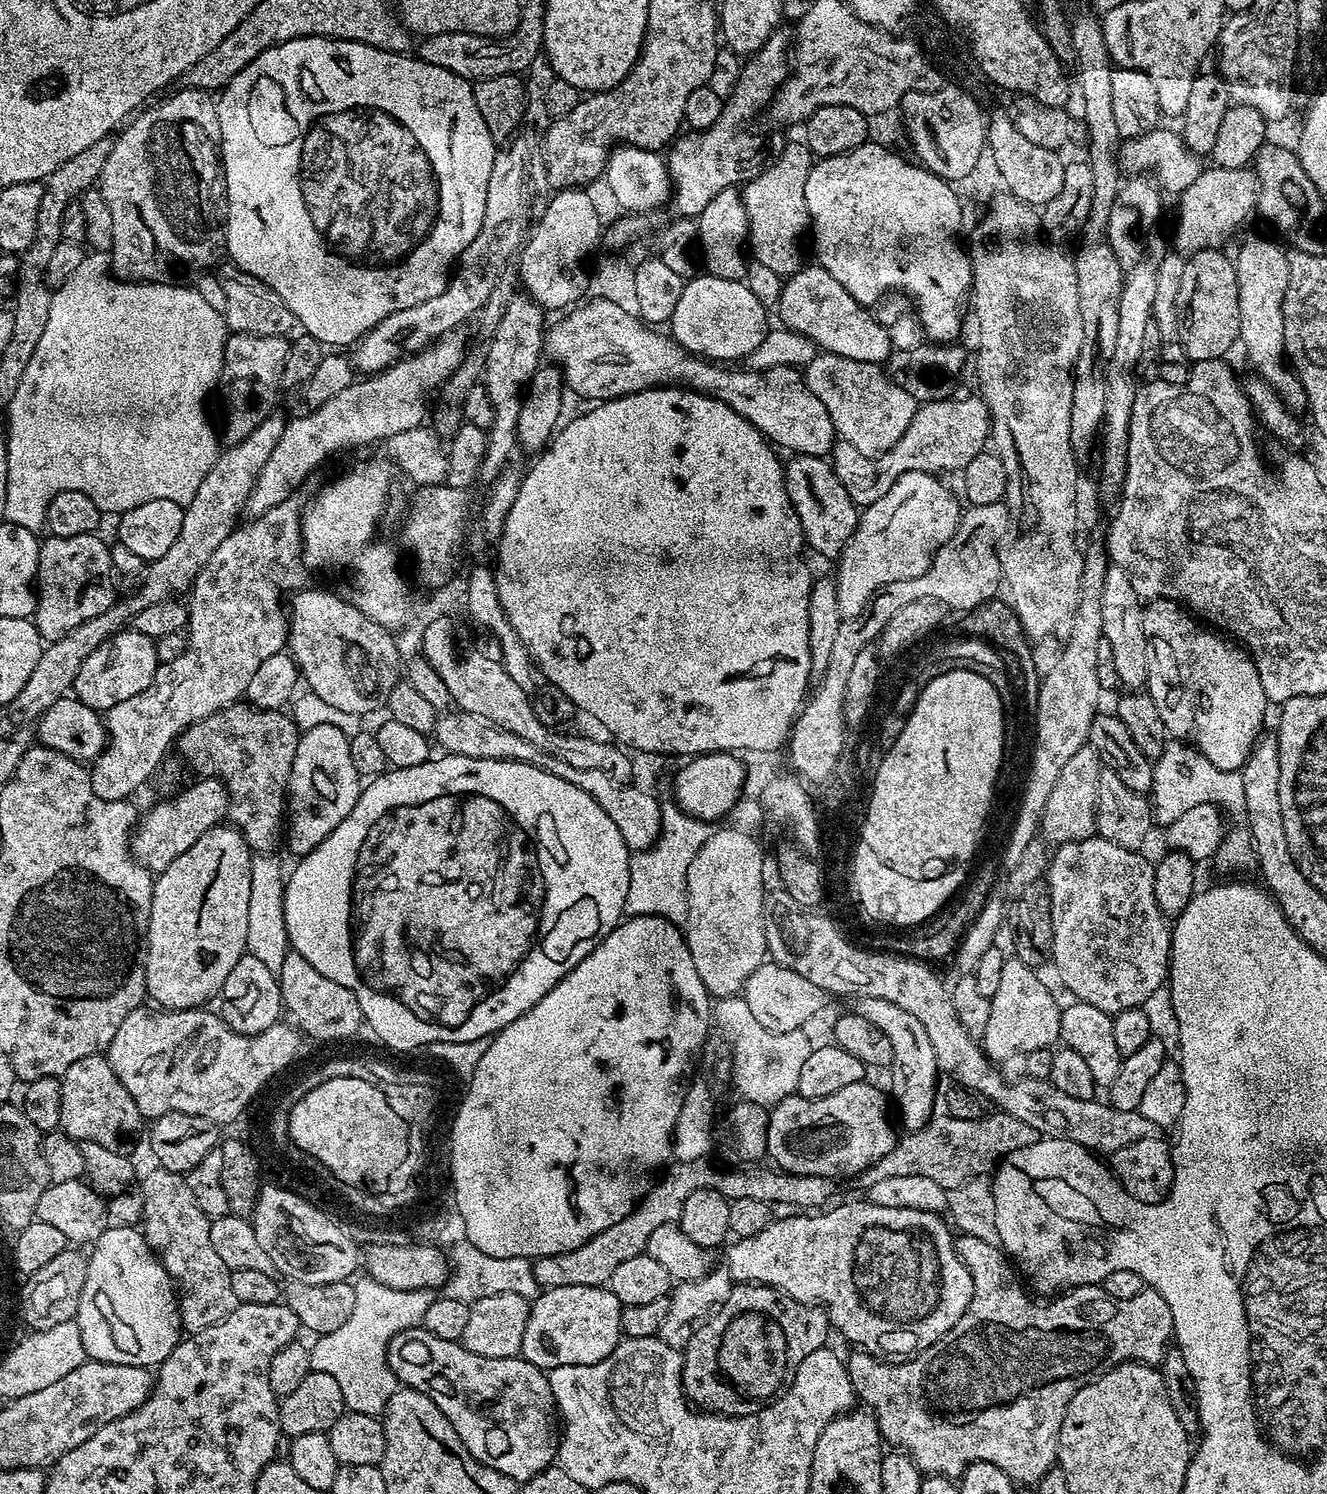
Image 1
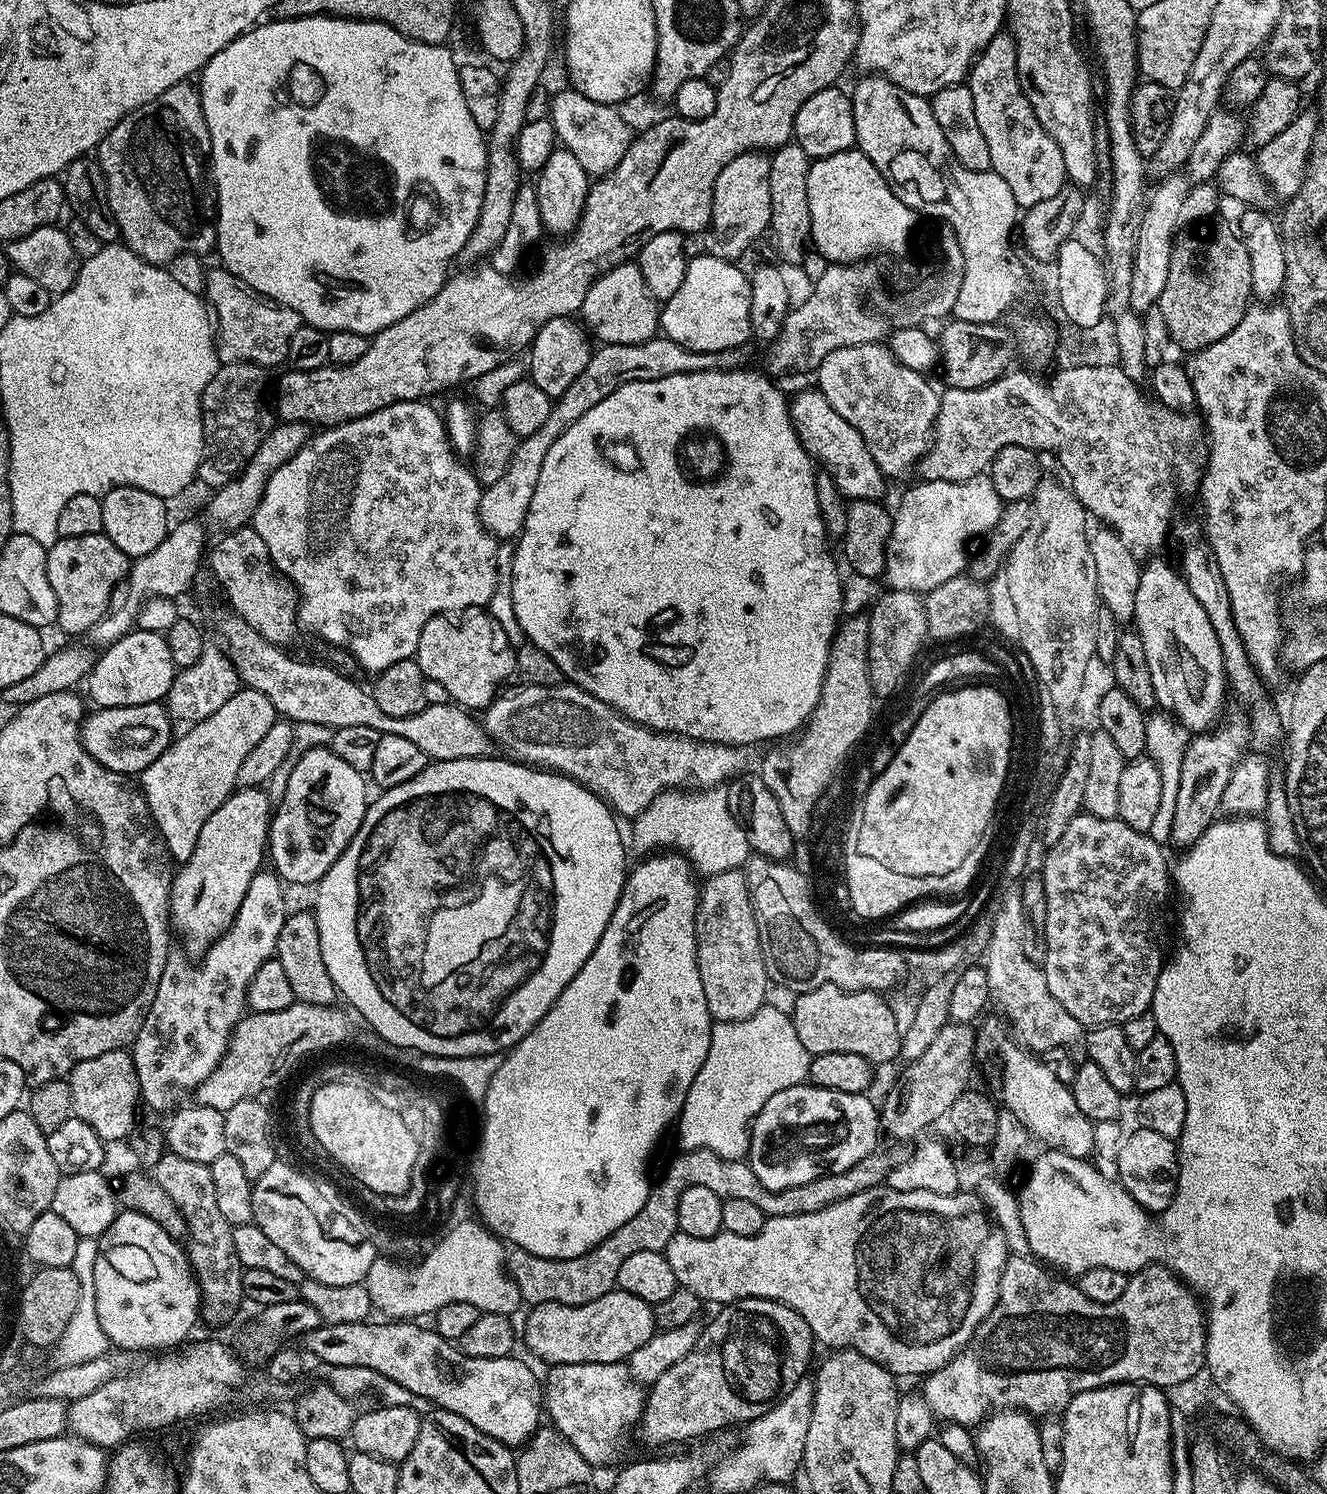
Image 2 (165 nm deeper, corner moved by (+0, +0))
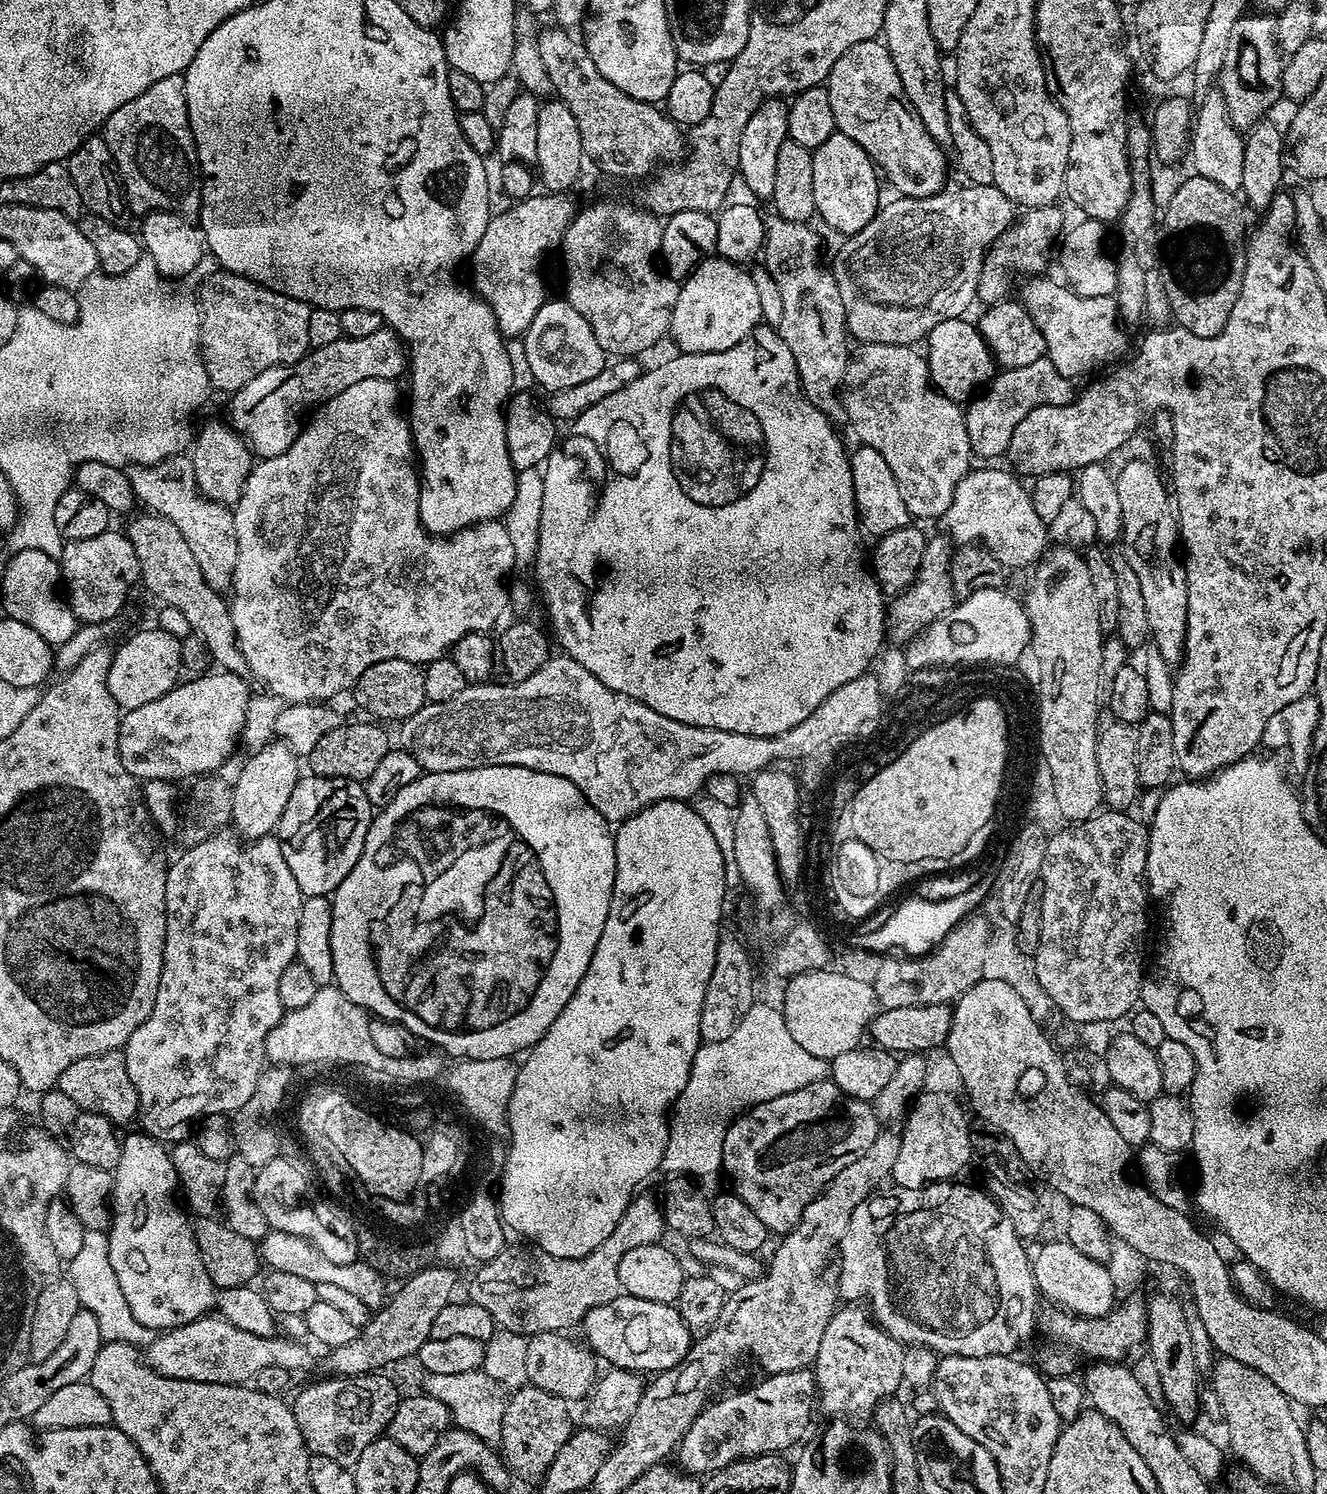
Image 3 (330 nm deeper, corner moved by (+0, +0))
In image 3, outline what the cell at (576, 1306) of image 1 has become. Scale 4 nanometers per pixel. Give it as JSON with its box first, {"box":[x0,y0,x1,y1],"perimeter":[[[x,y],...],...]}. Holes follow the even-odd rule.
{"box":[583,1294,694,1374],"perimeter":[[[627,1294],[615,1296],[611,1304],[594,1306],[594,1310],[585,1314],[583,1328],[583,1343],[601,1361],[609,1360],[607,1363],[613,1368],[641,1374],[665,1372],[678,1366],[692,1348],[694,1339],[676,1307],[662,1302],[646,1302],[646,1298]]]}

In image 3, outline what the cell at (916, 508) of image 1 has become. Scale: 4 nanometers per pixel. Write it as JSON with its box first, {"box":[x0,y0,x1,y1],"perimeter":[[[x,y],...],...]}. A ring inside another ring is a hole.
{"box":[942,468,1050,570],"perimeter":[[[978,468],[969,471],[962,482],[958,482],[954,498],[944,511],[942,523],[948,527],[947,535],[960,546],[979,544],[989,548],[1000,559],[1005,570],[1031,569],[1045,555],[1046,542],[1050,540],[1047,523],[1038,518],[1029,489],[1023,488],[1011,471]]]}

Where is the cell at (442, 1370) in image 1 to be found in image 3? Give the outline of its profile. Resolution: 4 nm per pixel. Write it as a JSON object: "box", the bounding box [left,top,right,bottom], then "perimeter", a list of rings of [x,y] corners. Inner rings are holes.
{"box":[107,1131,277,1336],"perimeter":[[[135,1131],[129,1136],[125,1135],[120,1145],[118,1166],[112,1177],[112,1227],[107,1231],[110,1266],[114,1266],[114,1278],[118,1278],[118,1286],[122,1288],[122,1295],[130,1306],[130,1314],[134,1314],[134,1318],[138,1318],[142,1326],[167,1330],[182,1326],[186,1322],[194,1322],[215,1309],[225,1320],[238,1326],[238,1330],[247,1330],[250,1334],[259,1336],[277,1335],[277,1317],[267,1304],[262,1291],[252,1286],[222,1288],[218,1291],[202,1262],[202,1254],[198,1254],[198,1246],[192,1233],[193,1221],[188,1220],[189,1213],[178,1199],[171,1151],[147,1132]]]}

